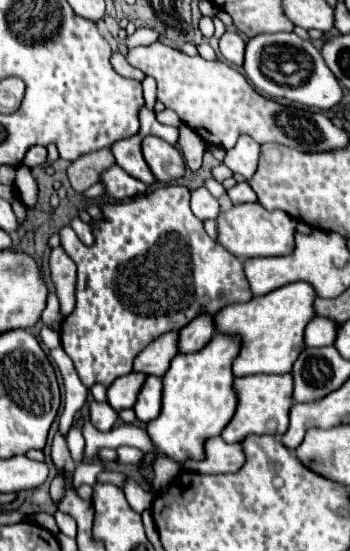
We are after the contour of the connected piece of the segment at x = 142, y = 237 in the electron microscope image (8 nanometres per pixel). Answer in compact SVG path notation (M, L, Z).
M158 186L154 192L126 204L106 204L102 206L102 212L106 220L100 222L94 232L94 246L84 246L68 226L58 232L60 246L78 266L76 306L72 314L64 318L60 338L64 352L72 358L78 378L86 388L96 382L108 386L112 380L130 374L132 360L138 352L162 334L182 330L198 316L198 310L214 314L216 308L226 306L228 302L242 304L252 298L242 262L204 232L202 222L190 210L190 190L186 186Z

